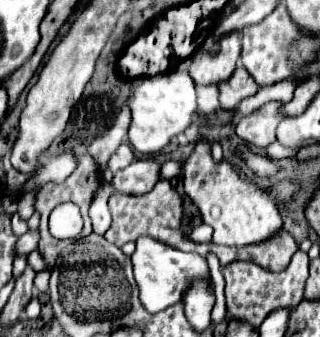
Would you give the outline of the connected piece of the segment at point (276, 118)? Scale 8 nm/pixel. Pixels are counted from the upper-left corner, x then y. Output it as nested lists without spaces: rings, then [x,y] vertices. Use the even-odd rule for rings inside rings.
[[[271,101],[265,103],[263,107],[259,107],[257,111],[253,111],[251,115],[243,117],[237,123],[237,135],[247,141],[253,143],[259,151],[263,151],[269,143],[275,141],[275,129],[277,125],[287,119],[287,115],[281,113],[283,103],[281,101]]]

